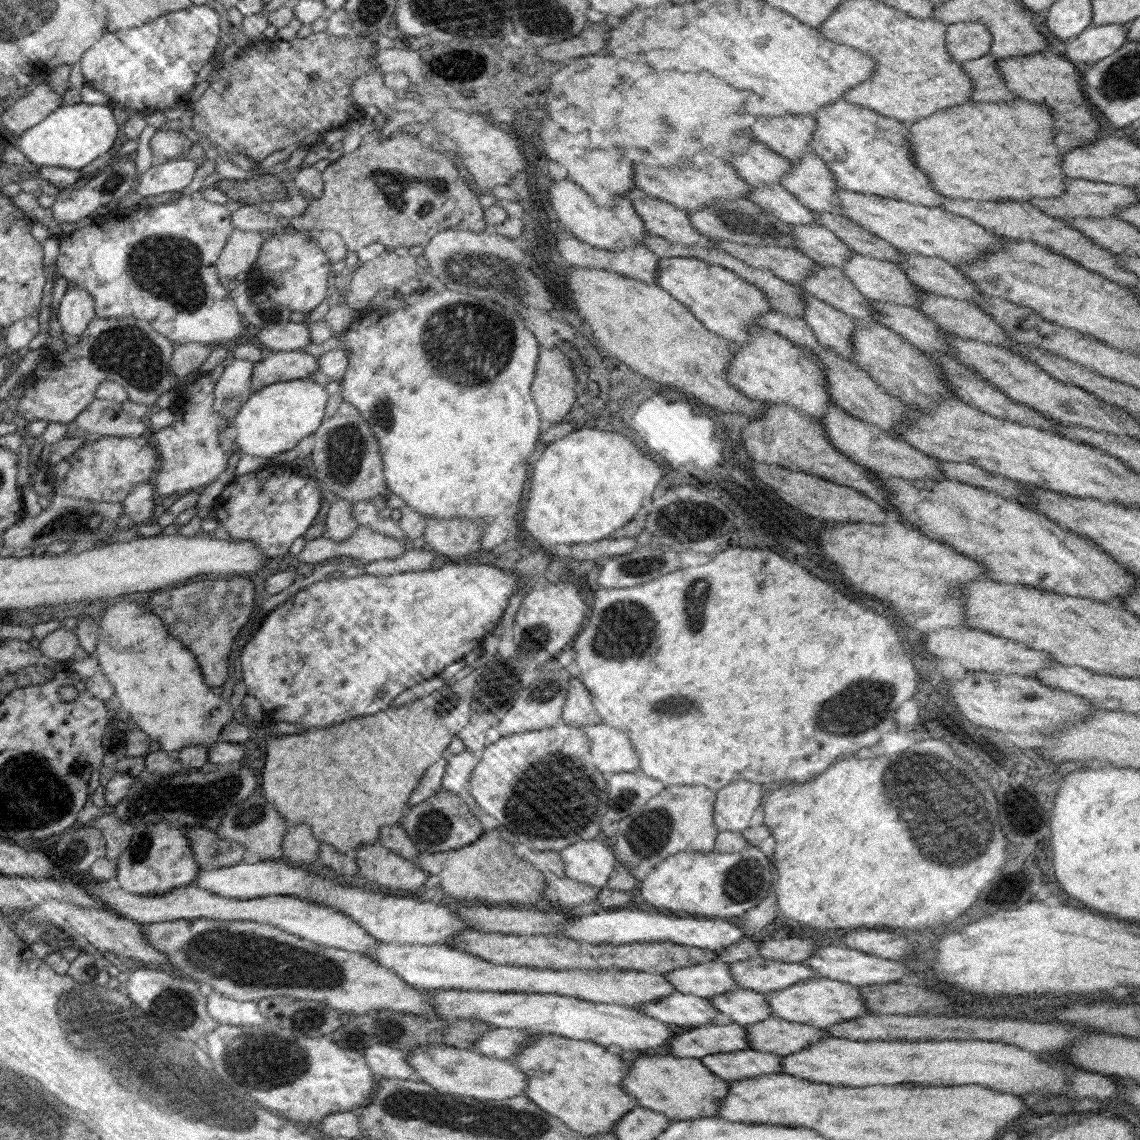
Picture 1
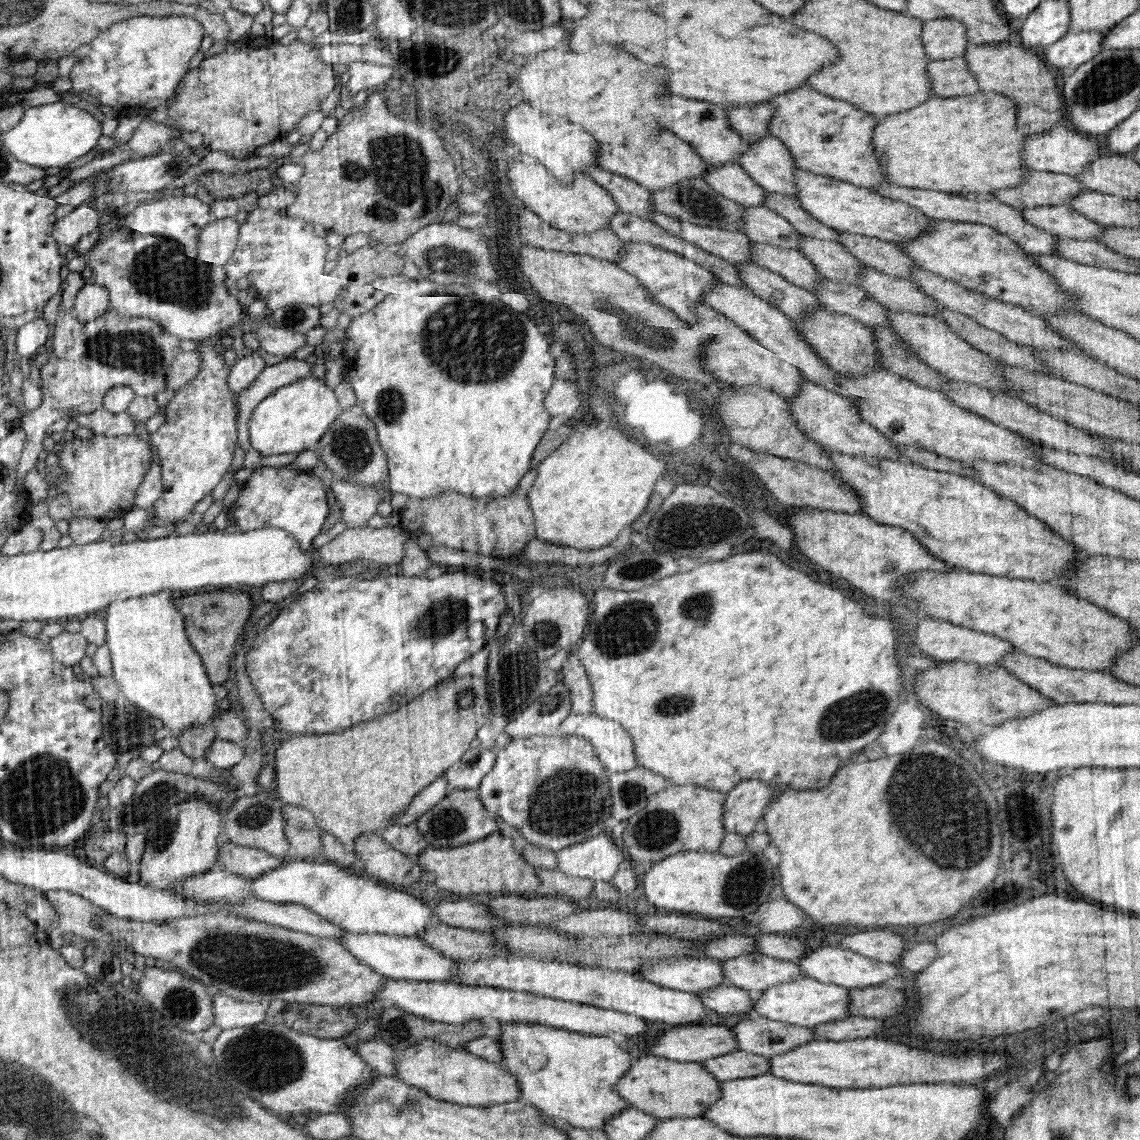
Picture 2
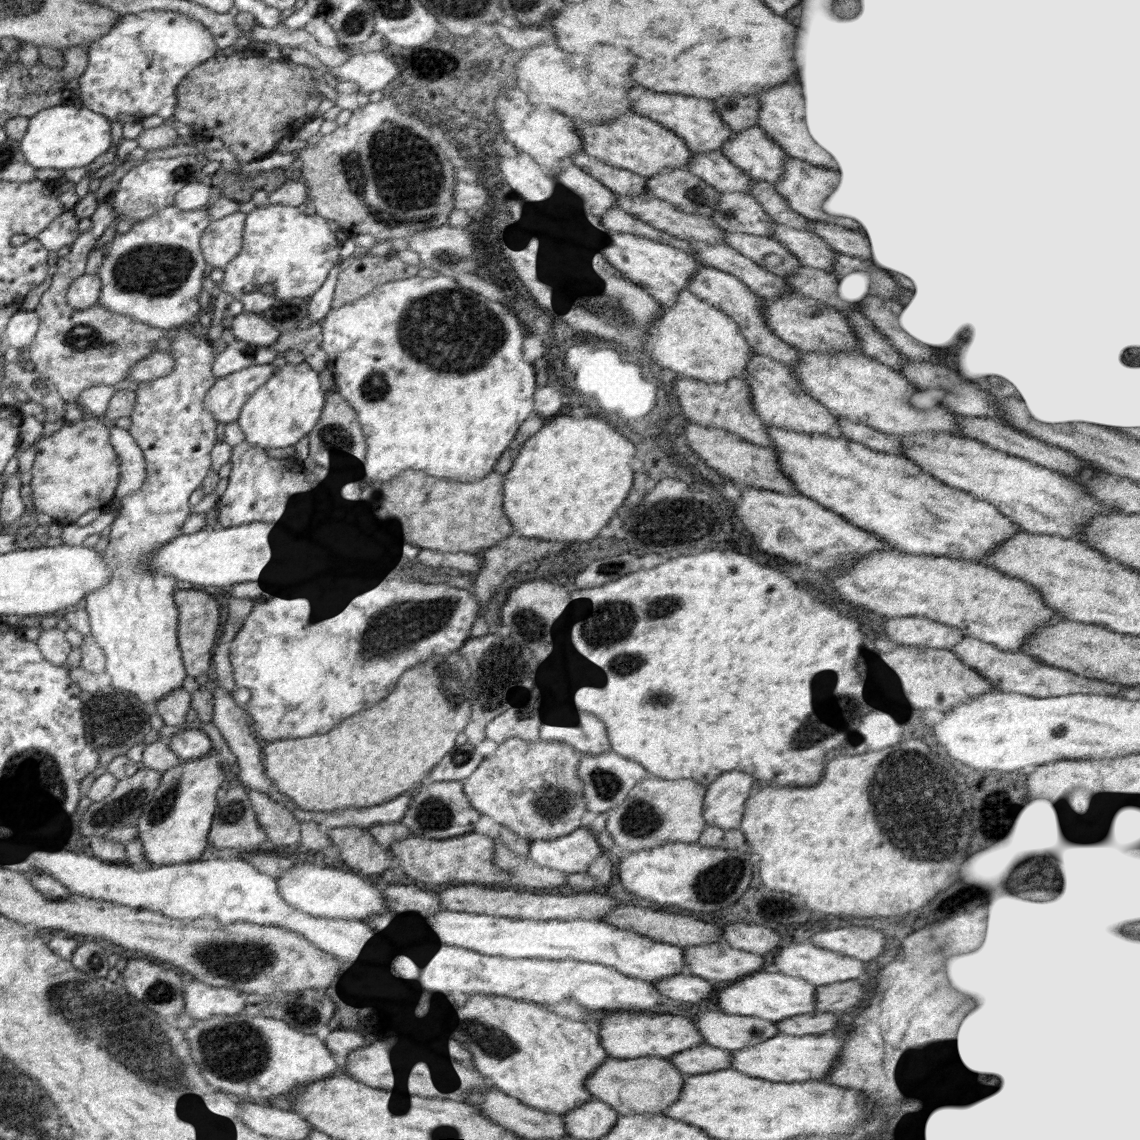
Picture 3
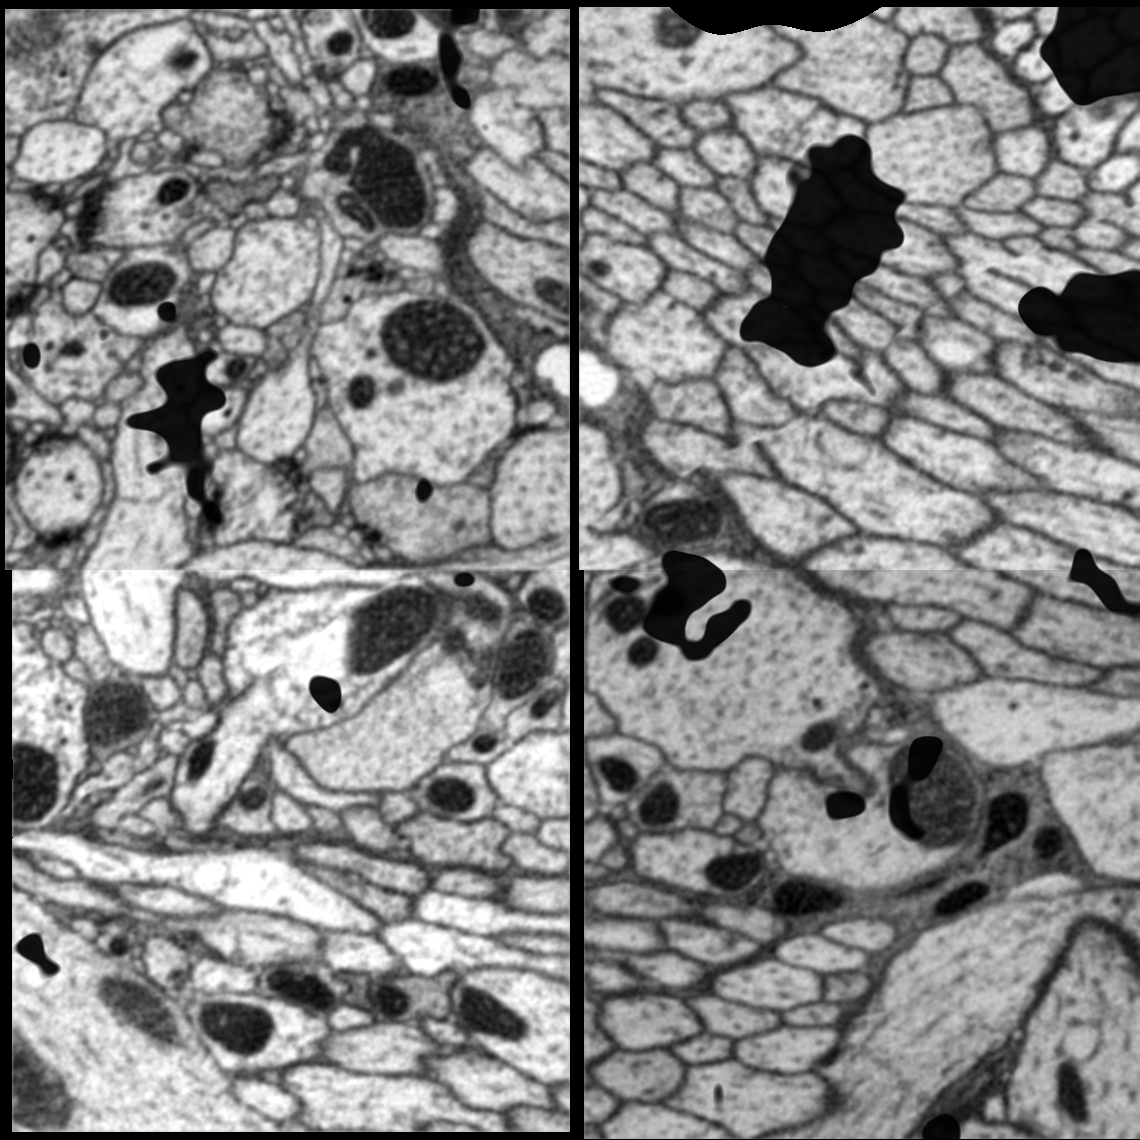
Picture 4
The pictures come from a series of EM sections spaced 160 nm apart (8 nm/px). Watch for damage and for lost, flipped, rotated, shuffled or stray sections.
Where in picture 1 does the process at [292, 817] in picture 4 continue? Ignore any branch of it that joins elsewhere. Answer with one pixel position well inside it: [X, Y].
[301, 848]

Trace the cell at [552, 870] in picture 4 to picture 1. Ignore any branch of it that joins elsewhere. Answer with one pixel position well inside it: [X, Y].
[569, 891]

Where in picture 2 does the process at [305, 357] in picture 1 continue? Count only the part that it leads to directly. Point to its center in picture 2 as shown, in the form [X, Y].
[289, 372]

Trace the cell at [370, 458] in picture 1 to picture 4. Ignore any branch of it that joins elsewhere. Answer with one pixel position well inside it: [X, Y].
[327, 447]

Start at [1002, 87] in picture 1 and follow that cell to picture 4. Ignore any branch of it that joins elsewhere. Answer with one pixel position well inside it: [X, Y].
[925, 92]

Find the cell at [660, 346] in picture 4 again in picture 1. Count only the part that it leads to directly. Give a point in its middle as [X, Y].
[771, 368]

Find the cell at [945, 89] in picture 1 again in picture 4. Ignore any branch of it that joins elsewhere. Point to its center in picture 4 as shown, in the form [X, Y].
[854, 62]

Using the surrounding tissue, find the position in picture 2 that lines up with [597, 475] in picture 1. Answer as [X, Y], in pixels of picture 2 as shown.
[610, 478]

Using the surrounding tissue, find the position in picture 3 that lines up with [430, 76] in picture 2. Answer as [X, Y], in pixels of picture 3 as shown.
[443, 79]

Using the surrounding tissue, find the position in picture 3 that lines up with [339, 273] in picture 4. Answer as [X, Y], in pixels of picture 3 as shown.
[345, 258]

